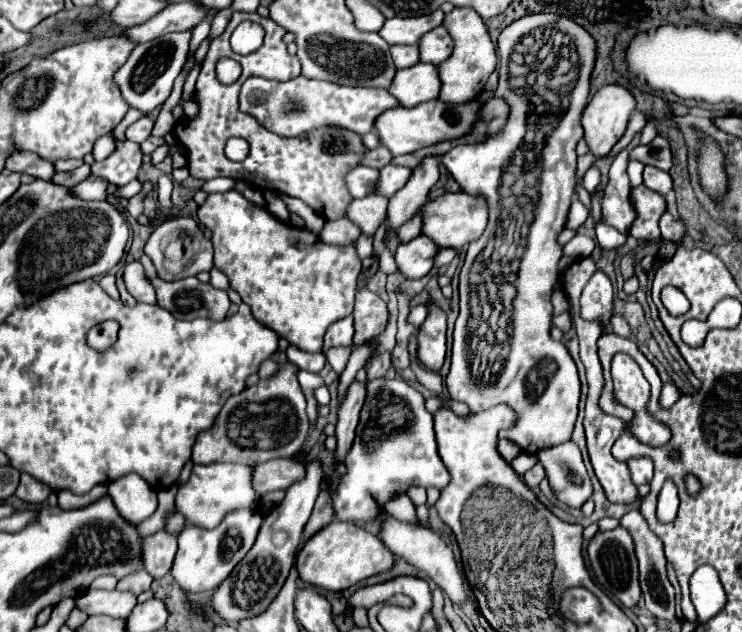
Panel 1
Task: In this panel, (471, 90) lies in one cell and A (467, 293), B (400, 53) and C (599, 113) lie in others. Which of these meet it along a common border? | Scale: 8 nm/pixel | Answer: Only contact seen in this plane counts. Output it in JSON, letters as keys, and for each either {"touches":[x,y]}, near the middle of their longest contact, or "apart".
{"A":{"touches":[497,56]},"B":"apart","C":"apart"}

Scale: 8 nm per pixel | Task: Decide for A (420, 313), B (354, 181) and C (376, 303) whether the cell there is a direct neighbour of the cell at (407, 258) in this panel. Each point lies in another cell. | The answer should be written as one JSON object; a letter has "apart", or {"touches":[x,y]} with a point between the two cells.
{"A":"apart","B":"apart","C":"apart"}

